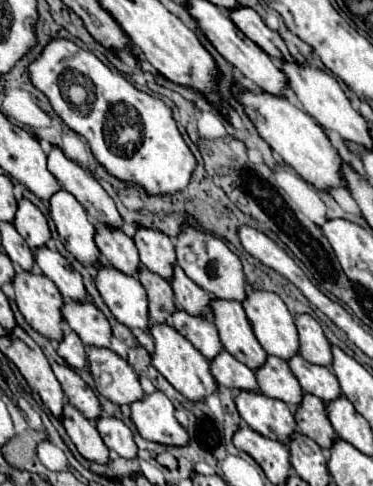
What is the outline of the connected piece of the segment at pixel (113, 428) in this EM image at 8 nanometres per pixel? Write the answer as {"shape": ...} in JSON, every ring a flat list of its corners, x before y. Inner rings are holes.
{"shape":[[100,416,96,420,96,430,100,432,104,444,118,456,124,456,124,458,136,456,136,444,132,440,132,432,122,420,112,416]]}

